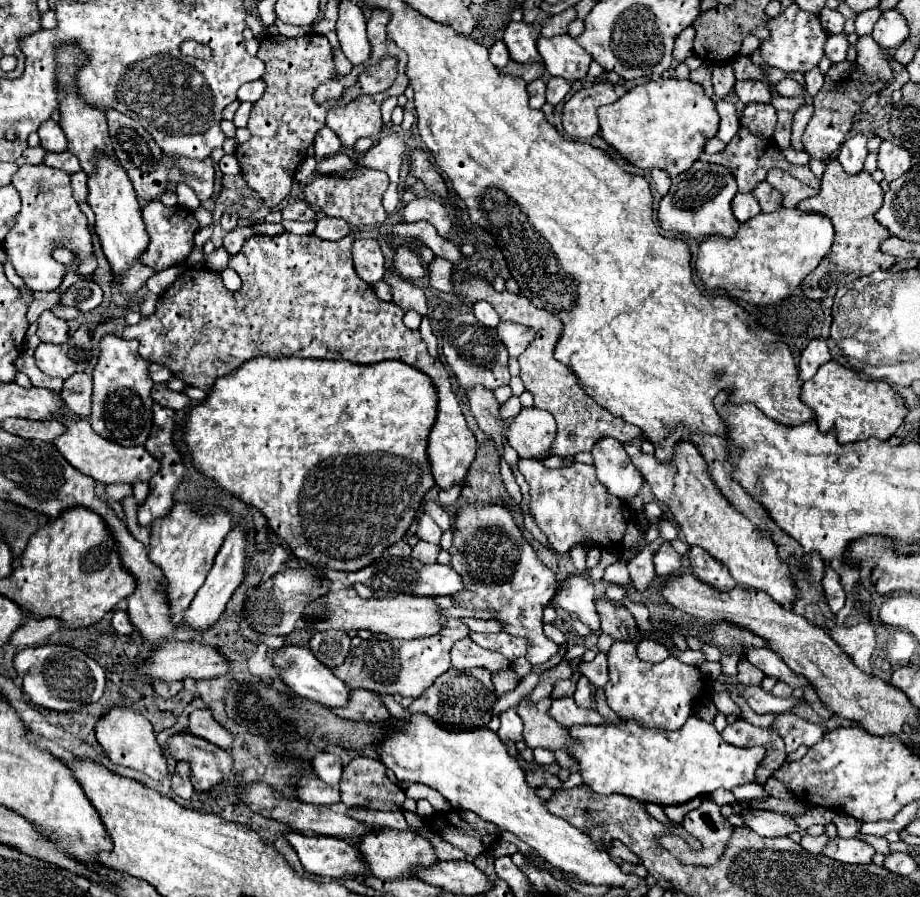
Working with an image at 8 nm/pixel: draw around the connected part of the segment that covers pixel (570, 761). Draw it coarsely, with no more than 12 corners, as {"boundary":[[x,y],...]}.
{"boundary":[[565,750],[553,752],[557,763],[572,772],[579,770],[578,763]]}

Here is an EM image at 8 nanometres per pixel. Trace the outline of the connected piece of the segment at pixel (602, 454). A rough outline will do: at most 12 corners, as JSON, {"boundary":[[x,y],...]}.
{"boundary":[[601,438],[593,446],[597,478],[609,494],[629,500],[641,474],[623,444]]}

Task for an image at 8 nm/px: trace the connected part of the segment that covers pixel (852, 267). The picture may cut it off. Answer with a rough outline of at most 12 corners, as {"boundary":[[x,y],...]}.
{"boundary":[[827,160],[819,194],[797,204],[829,216],[835,242],[803,280],[807,298],[897,262],[879,244],[883,190],[867,170]]}

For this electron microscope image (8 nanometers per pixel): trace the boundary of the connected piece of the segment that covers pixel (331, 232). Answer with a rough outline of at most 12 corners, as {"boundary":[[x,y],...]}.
{"boundary":[[321,216],[315,234],[323,240],[341,240],[349,224]]}

